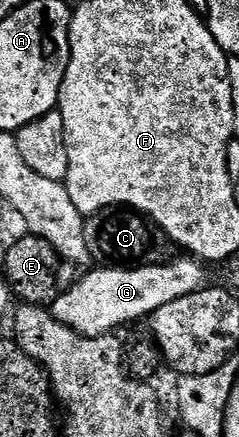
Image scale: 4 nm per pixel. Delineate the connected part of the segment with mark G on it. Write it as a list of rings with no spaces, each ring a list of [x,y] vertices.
[[[174,258],[168,264],[97,266],[86,271],[78,284],[62,291],[51,305],[53,317],[81,336],[108,336],[132,320],[152,317],[167,302],[206,287],[206,265],[196,258]]]

